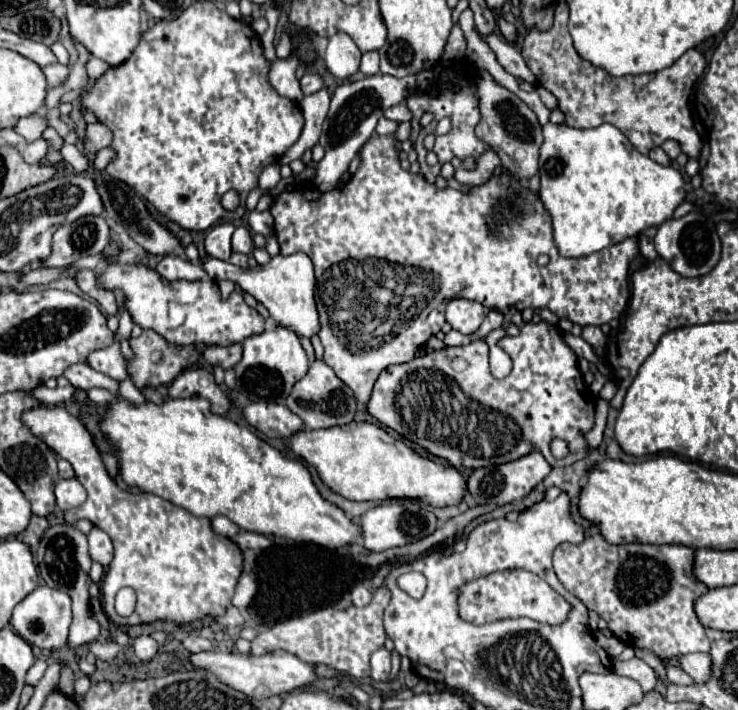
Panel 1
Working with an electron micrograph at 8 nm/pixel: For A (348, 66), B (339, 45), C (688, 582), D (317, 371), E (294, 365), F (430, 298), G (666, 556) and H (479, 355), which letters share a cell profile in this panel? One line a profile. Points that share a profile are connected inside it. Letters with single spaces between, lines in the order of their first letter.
A B
C G
D
E
F
H

